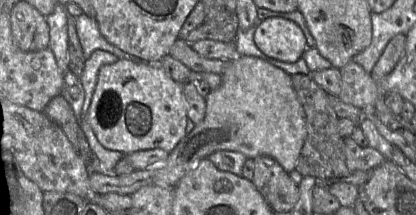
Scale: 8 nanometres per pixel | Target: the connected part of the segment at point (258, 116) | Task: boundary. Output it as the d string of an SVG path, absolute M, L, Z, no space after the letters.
M238 55L229 61L221 78L221 85L206 97L205 118L178 143L165 161L127 175L89 171L90 187L98 194L121 195L132 195L146 186L174 187L200 160L219 150L241 152L253 159L269 156L286 172L293 171L307 137L307 126L291 75L264 59Z

